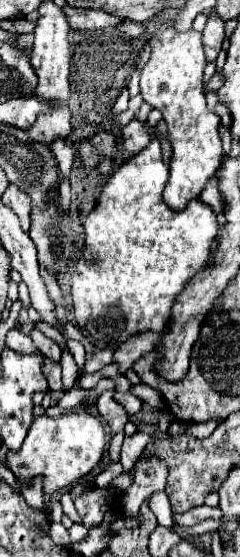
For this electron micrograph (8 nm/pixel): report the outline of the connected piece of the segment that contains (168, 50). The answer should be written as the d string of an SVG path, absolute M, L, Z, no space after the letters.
M164 22L150 40L152 54L140 76L140 94L156 110L164 114L168 124L168 138L172 144L170 178L162 192L162 200L172 210L184 210L188 202L200 198L206 182L218 172L224 150L218 134L220 118L206 108L204 96L204 48L202 34L188 30L176 32L174 22Z

